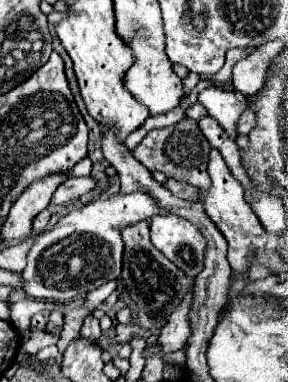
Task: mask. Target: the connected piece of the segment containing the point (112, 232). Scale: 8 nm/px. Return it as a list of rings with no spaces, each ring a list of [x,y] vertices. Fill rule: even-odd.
[[[133,191],[129,195],[119,193],[73,209],[63,215],[53,229],[41,231],[33,241],[27,253],[27,267],[21,273],[25,293],[45,301],[71,301],[117,279],[121,275],[121,255],[125,247],[121,231],[161,213],[167,215],[169,211],[157,207],[157,201],[145,191]]]

